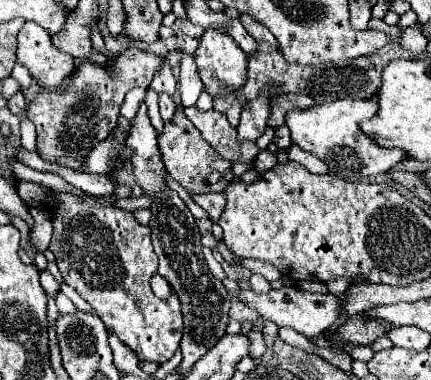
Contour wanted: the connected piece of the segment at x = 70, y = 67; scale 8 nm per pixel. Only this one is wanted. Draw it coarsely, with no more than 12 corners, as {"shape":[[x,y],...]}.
{"shape":[[35,22],[19,30],[17,56],[43,90],[61,90],[75,72]]}

